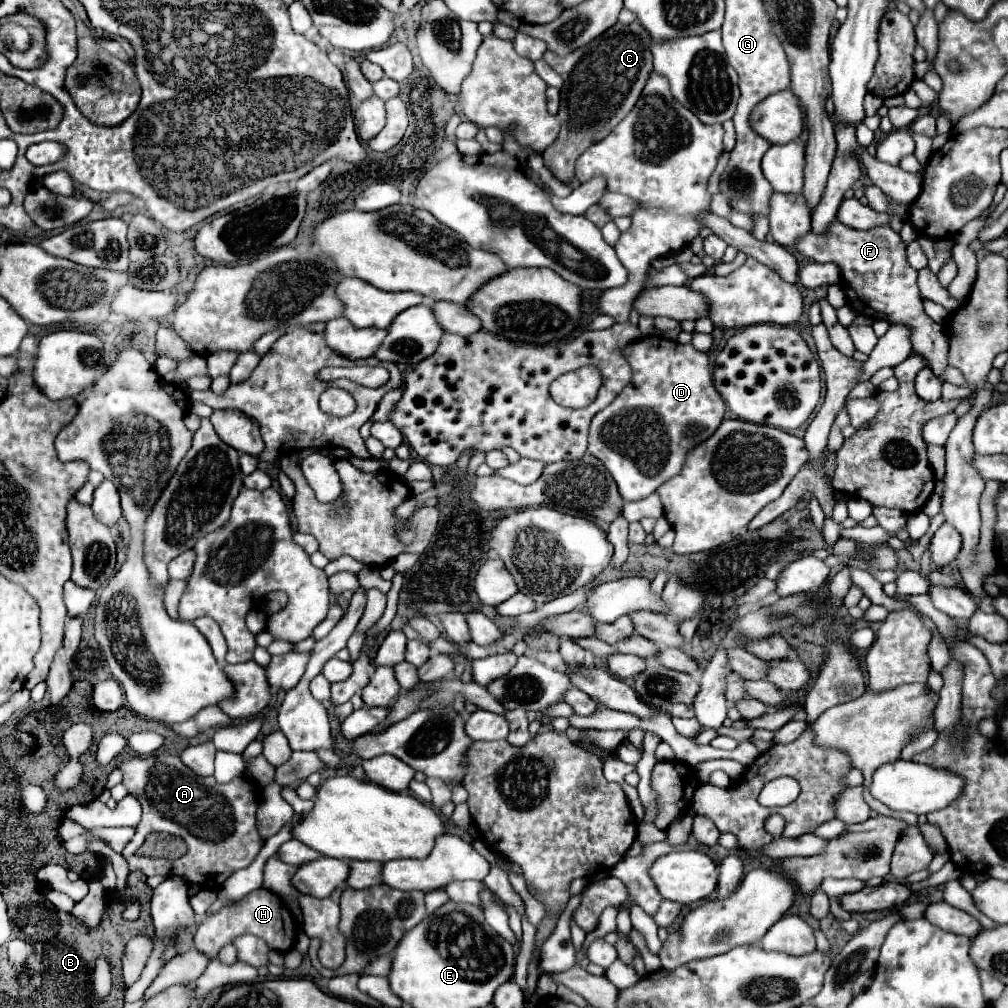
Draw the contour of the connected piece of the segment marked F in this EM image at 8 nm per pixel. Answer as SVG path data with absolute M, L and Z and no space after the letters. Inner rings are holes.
M832 221L826 233L808 231L798 237L794 243L796 251L814 261L826 263L834 261L842 269L842 287L846 293L848 305L858 313L872 319L884 319L888 323L902 323L910 329L910 341L916 353L920 353L930 369L940 377L940 373L948 367L946 361L946 333L934 323L922 309L922 297L916 285L918 273L910 269L906 261L906 247L900 235L890 225L878 225L868 231L858 231L842 225L840 221Z

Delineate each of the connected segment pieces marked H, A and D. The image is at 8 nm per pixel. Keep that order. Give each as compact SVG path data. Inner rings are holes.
M256 889L250 895L246 895L238 905L222 907L216 915L206 917L194 933L194 945L196 945L196 949L200 949L202 953L206 953L212 959L220 953L220 949L224 945L232 943L236 935L244 935L244 933L262 937L270 945L270 949L280 951L280 953L290 951L296 941L296 935L292 929L292 917L288 913L286 903L268 889Z
M152 755L148 759L132 757L124 761L120 769L124 773L124 785L142 803L142 821L122 851L130 871L138 869L146 877L176 875L202 889L220 889L224 885L224 819L230 819L230 811L234 811L234 825L230 825L230 873L248 867L262 849L256 829L259 792L246 777L236 777L228 785L222 785L214 777L198 777L176 755L164 755L164 763L162 755ZM152 831L166 831L182 837L188 845L188 853L178 861L136 857L136 849L146 839L146 833Z
M650 335L628 345L624 353L632 365L632 381L606 409L594 415L588 435L588 453L606 465L618 483L618 491L624 501L638 501L652 495L664 481L680 473L686 453L718 429L726 407L712 385L708 355L696 351L692 343L682 345L678 341L664 339L662 335Z

